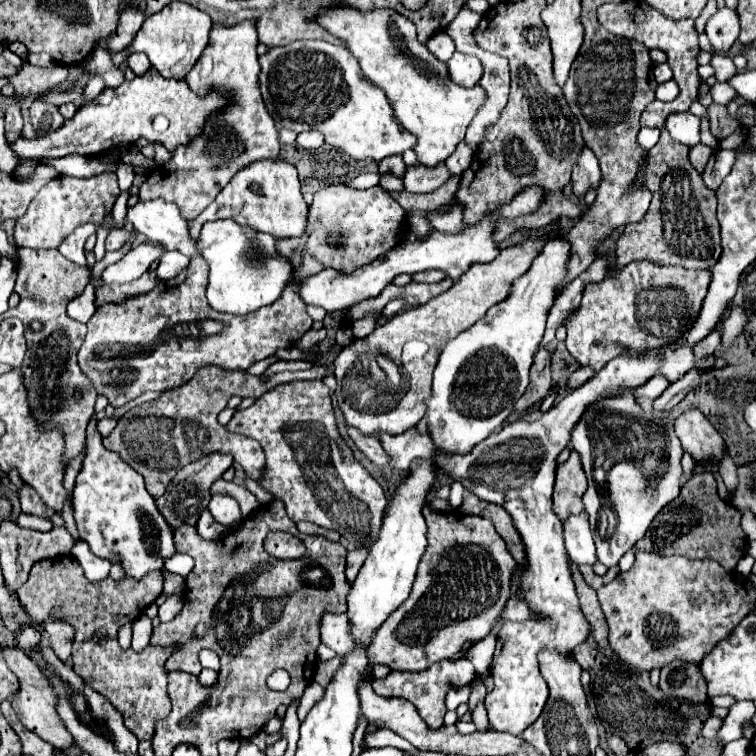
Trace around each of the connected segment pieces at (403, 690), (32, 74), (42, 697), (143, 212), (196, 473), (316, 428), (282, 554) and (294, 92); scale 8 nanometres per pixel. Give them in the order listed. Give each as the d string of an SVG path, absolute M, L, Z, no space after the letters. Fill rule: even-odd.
M460 658L456 662L450 662L450 660L442 660L442 662L436 662L432 664L428 670L424 672L390 672L386 678L382 680L374 680L372 683L373 690L376 694L384 697L398 697L406 698L410 700L416 708L418 708L418 714L422 716L422 720L430 726L430 728L440 728L444 724L444 714L446 714L446 706L444 706L444 696L450 688L456 688L456 686L464 686L464 684L470 684L472 678L474 678L474 666L466 660L466 658Z
M24 64L16 76L10 78L12 86L16 88L16 94L24 98L24 104L20 106L22 116L24 116L24 128L22 128L22 138L36 138L36 130L30 122L28 108L36 100L38 94L48 92L56 84L62 84L68 76L68 68L64 66L52 66L52 68L36 68L30 64Z
M12 648L12 650L2 650L4 652L4 660L8 662L10 670L18 676L20 680L20 692L16 694L16 698L12 700L12 708L14 712L20 716L20 722L30 728L32 732L36 732L42 740L46 740L48 744L52 744L58 750L68 750L74 744L72 734L68 732L68 728L64 728L64 722L60 720L56 706L58 706L58 696L48 680L48 674L44 672L44 668L32 660L24 650L20 648Z
M146 200L128 208L128 222L136 232L144 234L148 242L160 244L166 250L178 250L188 258L200 256L196 240L190 236L188 220L180 214L176 204L164 200Z
M212 452L212 454L208 454L208 456L204 456L204 458L196 460L196 462L192 462L192 466L182 468L182 470L176 474L176 478L170 482L166 494L156 500L158 512L164 516L164 520L166 520L172 528L176 528L176 526L180 526L180 524L192 524L192 526L194 526L194 524L198 522L200 514L208 508L208 502L210 502L210 498L212 498L212 494L210 494L212 482L218 480L218 478L232 466L232 462L234 462L234 460L232 460L230 454Z
M290 382L266 392L250 408L236 412L228 430L262 444L268 466L260 486L286 504L286 512L294 522L308 520L336 530L344 540L358 544L358 548L370 548L378 540L388 498L340 438L330 390L322 382ZM310 438L316 450L314 462L308 462L310 454L306 448Z
M272 532L266 538L266 550L280 558L280 560L288 560L288 558L298 558L304 554L304 544L294 538L292 534L284 534L284 532Z
M296 40L288 46L270 48L264 56L260 56L260 92L266 104L268 114L280 128L288 128L294 132L318 130L326 136L326 144L346 152L354 160L384 160L388 156L402 156L406 150L416 146L416 136L402 128L396 120L390 100L384 90L372 84L362 72L356 58L342 46L324 42L324 40Z

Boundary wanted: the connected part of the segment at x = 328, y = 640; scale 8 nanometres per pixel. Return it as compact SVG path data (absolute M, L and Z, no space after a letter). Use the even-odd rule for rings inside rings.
M324 614L320 618L320 642L332 648L338 656L344 656L356 646L348 632L348 616L343 614Z

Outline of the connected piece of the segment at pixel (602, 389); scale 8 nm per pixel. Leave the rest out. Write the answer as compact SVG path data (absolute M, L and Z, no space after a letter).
M664 348L660 350L646 350L640 352L640 356L618 356L614 360L610 360L600 372L596 372L592 376L592 380L588 380L588 384L582 384L580 388L572 390L566 398L562 398L558 404L554 404L546 414L542 414L540 420L536 422L524 422L524 420L516 420L510 422L506 426L502 426L500 430L492 432L492 436L488 436L488 440L482 440L480 444L476 444L476 448L472 448L472 452L468 454L444 454L440 452L434 444L432 438L426 434L420 434L418 428L410 428L408 432L402 432L400 436L392 436L388 432L376 432L376 436L380 438L384 450L388 452L390 460L392 460L392 468L400 470L400 472L408 472L412 460L426 460L432 466L436 466L438 470L442 470L442 456L446 456L446 472L454 478L460 480L462 486L476 494L482 500L488 500L492 504L500 504L514 520L516 530L520 532L522 540L524 540L524 548L526 548L526 558L528 564L524 568L520 568L520 596L524 600L528 600L528 604L538 610L544 620L528 620L528 622L506 622L502 626L502 630L498 632L498 646L494 652L494 660L490 666L492 678L494 678L494 690L488 692L486 696L486 710L488 710L488 720L492 724L494 730L498 732L510 732L510 734L522 734L524 728L528 728L528 724L532 724L536 720L536 716L540 716L546 700L548 700L548 686L544 684L538 664L538 652L544 648L552 648L558 650L562 654L570 654L578 644L582 644L588 636L590 636L590 624L586 622L578 598L576 598L576 588L572 582L572 574L570 574L570 566L568 566L568 552L564 548L564 540L562 540L562 522L558 520L558 516L552 512L552 488L554 488L554 474L556 474L556 458L558 454L564 450L564 446L570 442L570 432L572 428L580 422L580 416L584 416L586 408L596 404L596 400L604 400L604 396L620 396L624 390L636 390L638 386L646 384L652 376L656 376L660 372L660 360L664 356Z

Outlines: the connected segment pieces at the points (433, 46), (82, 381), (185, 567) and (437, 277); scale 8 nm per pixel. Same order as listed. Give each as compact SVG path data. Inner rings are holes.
M440 32L434 36L434 40L428 40L426 48L442 62L448 60L448 56L454 54L454 44L452 44L452 38L446 34L446 32Z
M18 248L18 278L14 292L20 294L20 304L10 308L4 316L16 316L26 326L26 364L28 364L28 402L32 416L46 428L58 426L66 434L66 456L72 460L84 446L86 424L94 414L94 402L98 392L92 388L92 382L80 372L76 354L86 336L86 326L72 320L66 314L66 304L84 292L90 282L90 272L68 258L58 250L32 250ZM82 390L82 400L74 400L74 392Z
M176 552L174 556L170 556L170 558L164 562L164 568L166 568L170 574L178 574L178 576L182 576L182 578L186 578L186 576L190 574L192 566L194 566L192 558L190 558L188 554L180 554L180 552Z
M426 270L426 272L414 274L416 282L440 282L444 278L446 278L446 272L440 272L440 270Z

